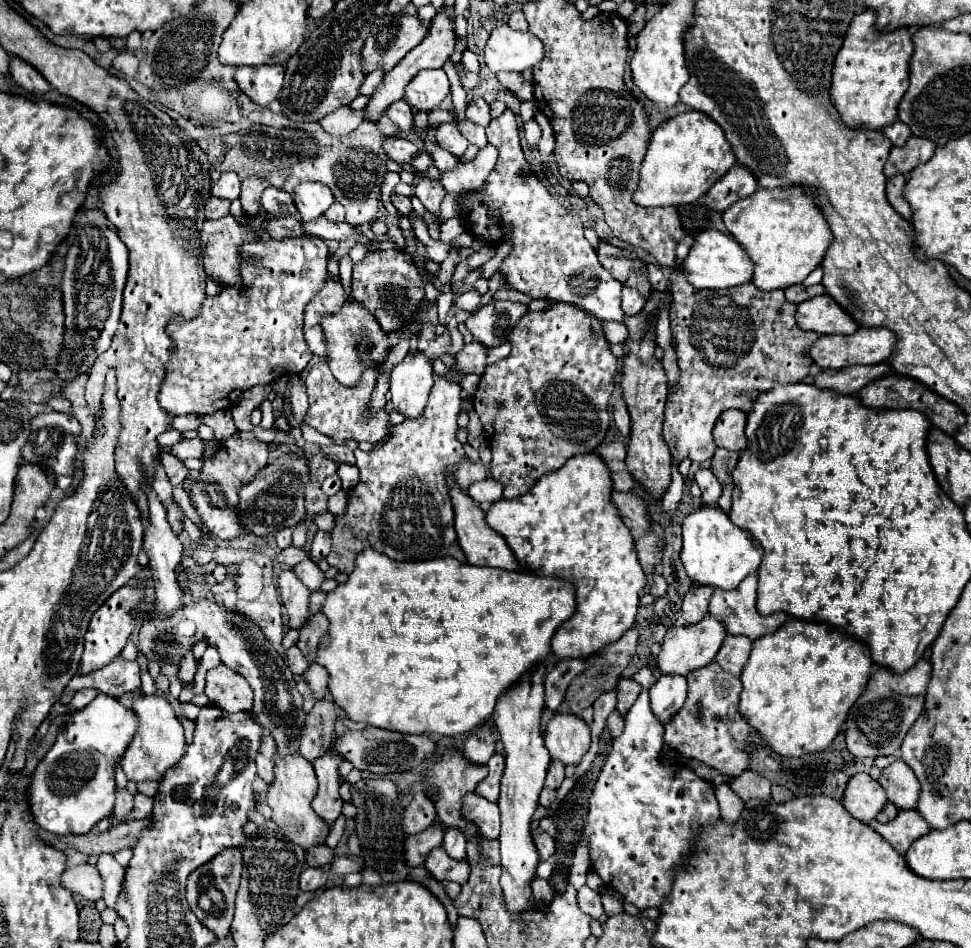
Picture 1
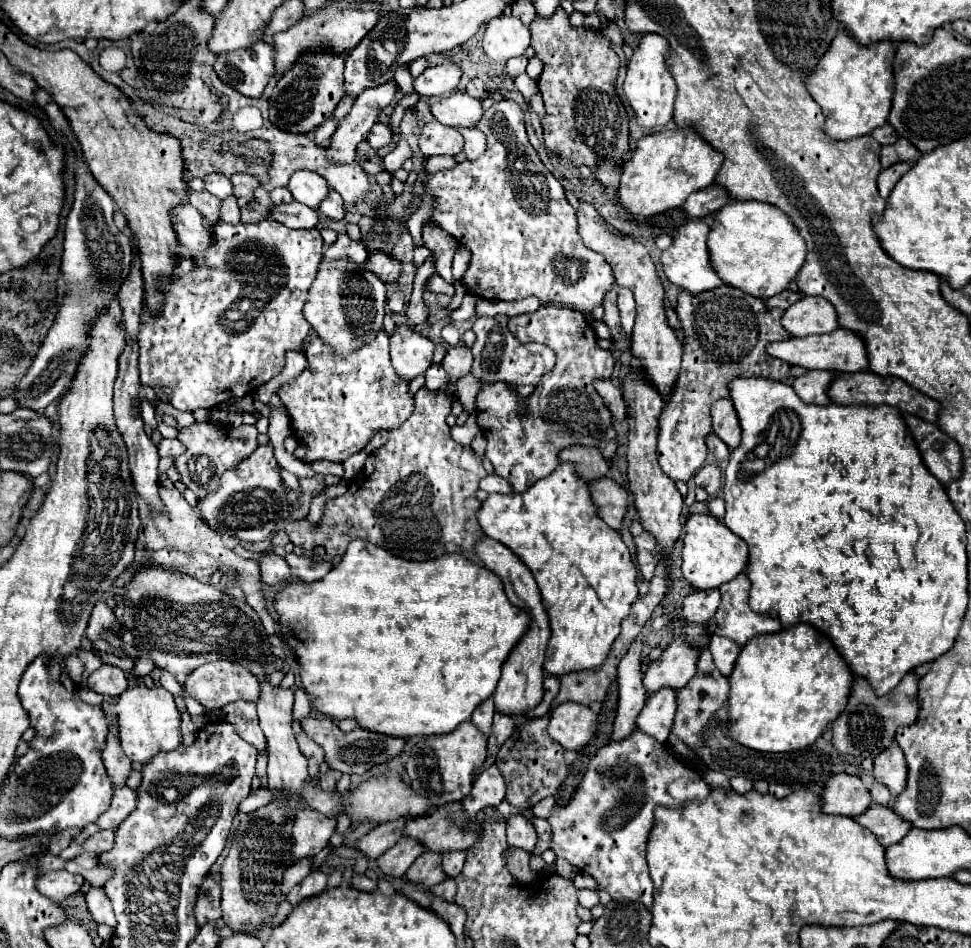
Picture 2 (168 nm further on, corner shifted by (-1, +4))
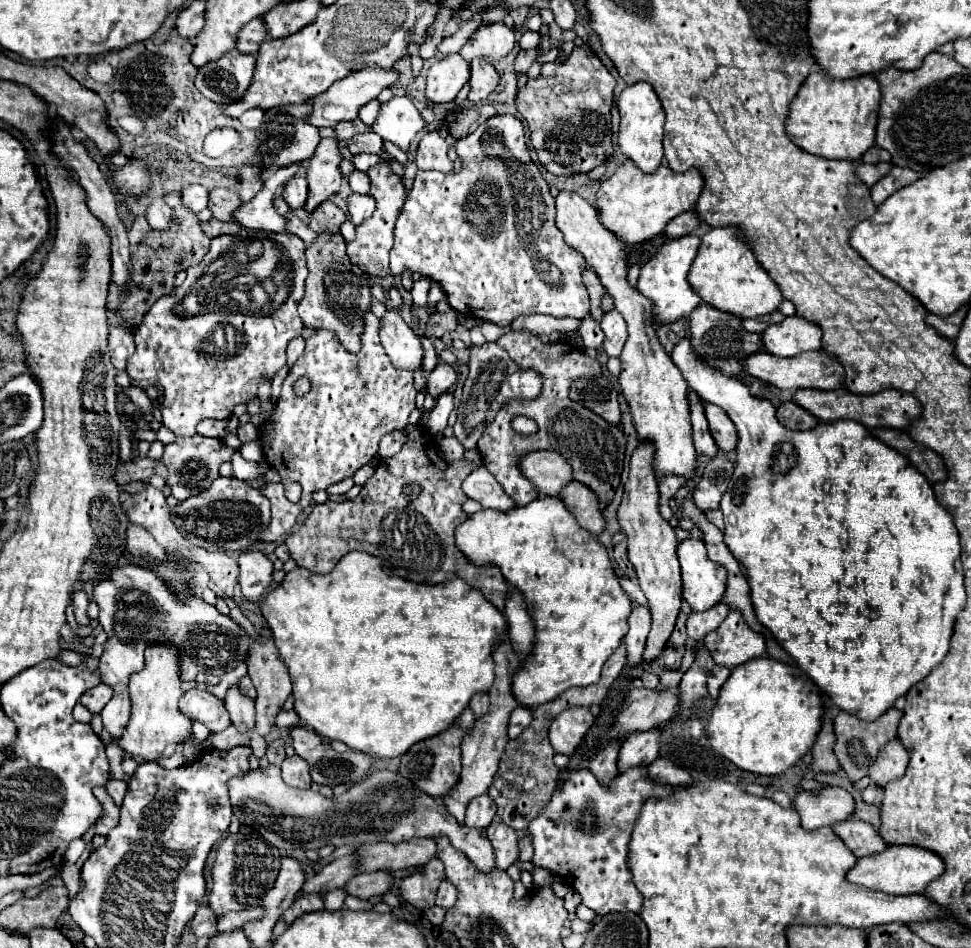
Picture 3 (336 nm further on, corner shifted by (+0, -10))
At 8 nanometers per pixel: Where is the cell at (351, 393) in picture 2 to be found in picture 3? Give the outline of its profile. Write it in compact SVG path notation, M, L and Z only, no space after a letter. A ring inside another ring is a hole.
M371 311L363 313L363 323L365 331L357 353L349 353L333 331L313 331L303 355L283 381L281 395L271 413L273 433L265 435L265 429L259 427L259 441L267 463L279 473L281 481L297 481L303 487L299 503L291 503L285 497L281 481L267 483L261 489L271 501L271 523L265 527L263 535L259 535L263 543L281 541L297 523L301 511L311 503L313 491L353 477L357 469L377 455L383 435L407 427L417 395L413 373L391 367L391 359L387 359L379 343L379 319ZM299 375L309 375L311 379L311 393L305 397L293 395L293 383Z

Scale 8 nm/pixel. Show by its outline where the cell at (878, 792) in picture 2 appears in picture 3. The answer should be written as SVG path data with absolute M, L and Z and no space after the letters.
M869 783L869 787L865 787L863 791L861 791L861 795L863 795L863 801L865 803L869 803L869 805L881 805L881 799L883 799L883 787L879 787L879 785L875 785L875 783Z

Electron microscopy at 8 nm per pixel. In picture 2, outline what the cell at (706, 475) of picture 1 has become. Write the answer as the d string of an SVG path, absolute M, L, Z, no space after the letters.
M704 465L696 475L694 481L698 487L702 487L710 497L720 495L722 489L722 473L718 465Z

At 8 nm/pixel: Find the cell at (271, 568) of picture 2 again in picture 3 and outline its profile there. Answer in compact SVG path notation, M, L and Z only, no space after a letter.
M243 551L237 563L239 561L241 561L239 565L241 591L249 601L259 601L271 585L273 563L261 551Z

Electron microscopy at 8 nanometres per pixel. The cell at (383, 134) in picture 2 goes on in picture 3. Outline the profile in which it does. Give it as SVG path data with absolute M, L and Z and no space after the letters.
M365 131L359 133L355 137L351 137L347 141L347 149L355 155L355 153L379 153L383 149L383 143L379 139L379 135L375 135L373 131Z

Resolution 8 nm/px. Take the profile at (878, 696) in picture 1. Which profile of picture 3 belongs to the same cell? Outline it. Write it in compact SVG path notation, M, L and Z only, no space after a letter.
M891 707L885 715L881 715L877 721L873 723L863 723L859 721L857 717L845 713L845 711L839 711L833 719L835 723L835 735L837 735L837 743L835 743L835 755L841 763L841 767L845 769L847 777L851 781L859 781L867 775L871 763L875 761L875 755L881 751L881 747L885 743L889 743L891 739L897 737L897 725L899 725L899 719L901 719L901 711L897 711L895 707Z

